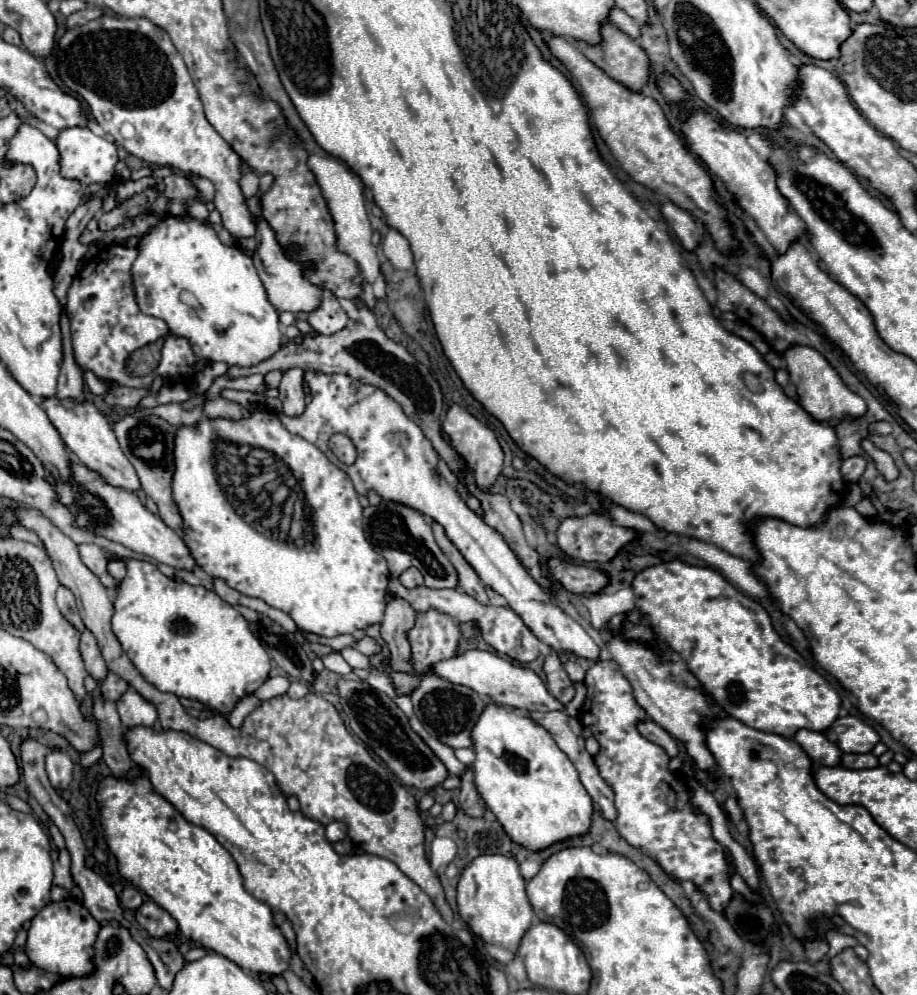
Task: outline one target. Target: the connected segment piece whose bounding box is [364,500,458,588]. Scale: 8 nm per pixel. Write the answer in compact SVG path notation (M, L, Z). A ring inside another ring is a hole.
M382 500L378 506L368 506L364 508L364 532L372 542L372 546L376 548L376 552L386 558L390 572L392 572L392 562L406 562L408 566L416 566L422 572L426 588L458 586L458 576L454 566L436 544L428 520L414 508L388 500Z

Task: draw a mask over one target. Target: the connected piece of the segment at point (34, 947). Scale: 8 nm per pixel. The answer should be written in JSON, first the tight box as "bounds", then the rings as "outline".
{"bounds":[24,898,100,978],"outline":[[[68,898],[62,902],[50,902],[46,908],[42,908],[32,918],[32,926],[28,930],[28,942],[24,950],[30,962],[40,970],[58,974],[62,978],[86,976],[94,970],[92,966],[94,948],[92,946],[98,936],[98,930],[100,930],[100,924],[92,920],[90,912],[76,900]]]}

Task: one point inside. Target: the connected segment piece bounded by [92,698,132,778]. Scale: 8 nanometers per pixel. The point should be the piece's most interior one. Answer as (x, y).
(116, 755)

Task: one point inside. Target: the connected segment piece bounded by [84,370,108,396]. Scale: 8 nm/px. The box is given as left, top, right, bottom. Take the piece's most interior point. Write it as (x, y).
(94, 385)

